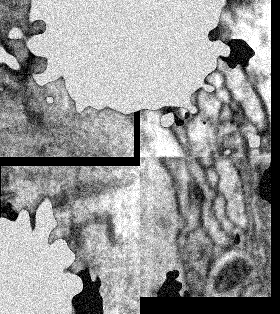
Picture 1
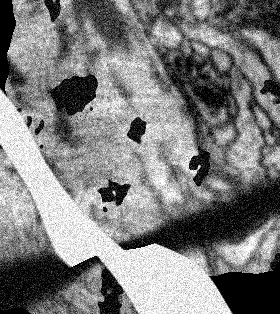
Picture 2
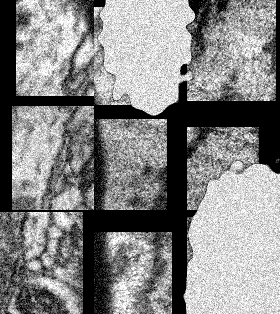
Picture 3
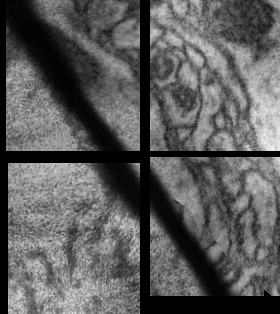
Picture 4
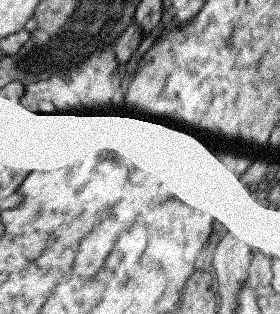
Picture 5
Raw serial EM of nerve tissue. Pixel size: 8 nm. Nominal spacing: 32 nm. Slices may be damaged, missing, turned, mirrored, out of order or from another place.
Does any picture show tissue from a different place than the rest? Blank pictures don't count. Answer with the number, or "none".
5

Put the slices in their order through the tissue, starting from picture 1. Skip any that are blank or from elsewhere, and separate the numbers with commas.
1, 2, 3, 4

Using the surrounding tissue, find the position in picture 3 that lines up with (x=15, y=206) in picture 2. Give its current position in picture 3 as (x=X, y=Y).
(x=200, y=174)

